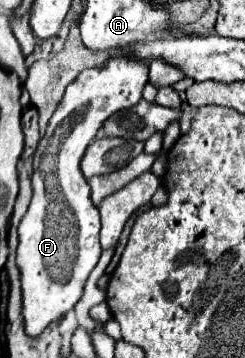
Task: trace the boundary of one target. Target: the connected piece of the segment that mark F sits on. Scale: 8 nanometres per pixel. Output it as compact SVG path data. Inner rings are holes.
M113 56L103 66L83 70L81 76L67 86L39 142L33 156L33 198L19 224L17 250L23 316L29 336L41 334L49 322L59 320L79 302L83 286L99 262L101 220L99 210L91 202L89 184L81 172L81 160L101 124L113 112L131 108L141 100L143 86L149 82L147 68L147 62L135 60L133 56Z

